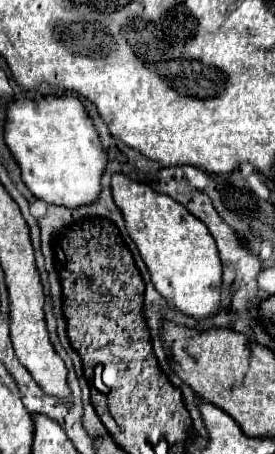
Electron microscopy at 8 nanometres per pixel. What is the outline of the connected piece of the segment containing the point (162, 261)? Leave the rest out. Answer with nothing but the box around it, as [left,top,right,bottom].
[112,175,222,321]

